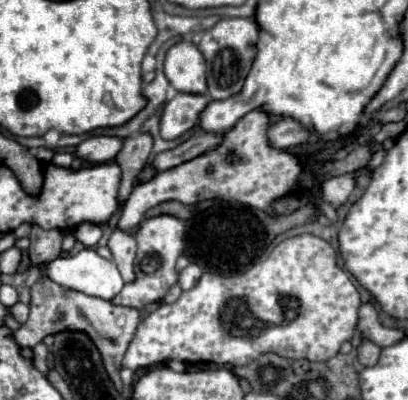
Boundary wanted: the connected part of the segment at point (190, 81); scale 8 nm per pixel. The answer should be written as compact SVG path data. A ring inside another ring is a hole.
M187 41L173 45L165 57L165 75L169 83L181 93L207 93L205 59L201 51Z

